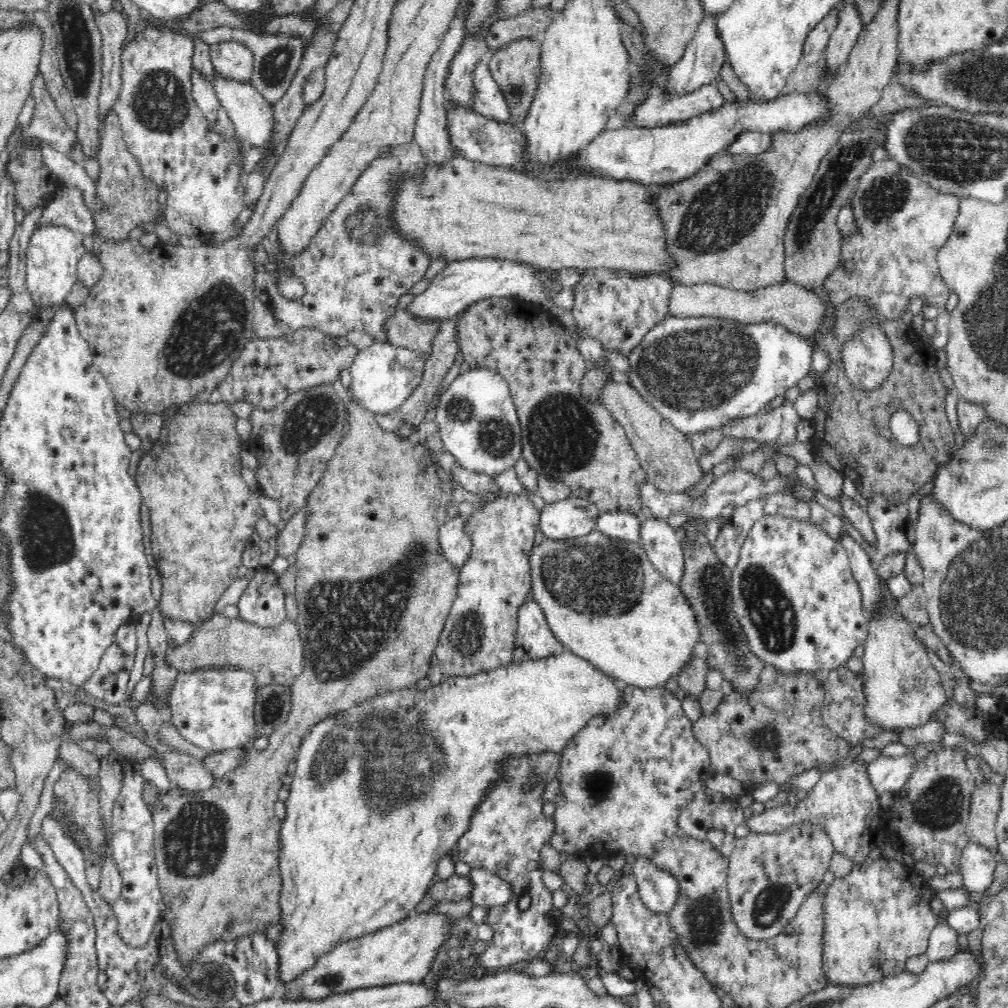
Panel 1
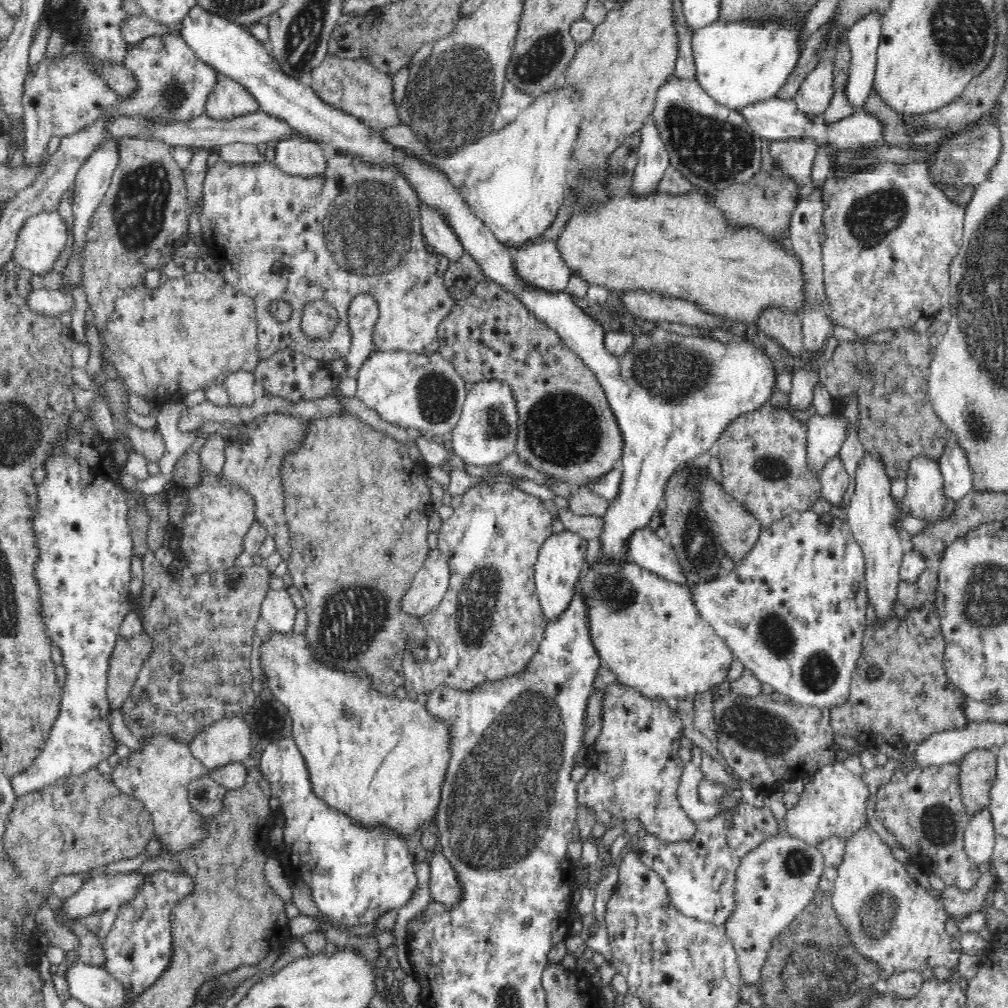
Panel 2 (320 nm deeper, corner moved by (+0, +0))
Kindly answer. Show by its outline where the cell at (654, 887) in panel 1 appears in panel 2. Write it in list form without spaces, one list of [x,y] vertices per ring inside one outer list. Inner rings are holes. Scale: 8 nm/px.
[[[744,802],[726,812],[722,810],[716,819],[704,821],[698,826],[696,834],[689,841],[664,844],[652,836],[644,840],[634,840],[632,848],[637,858],[648,868],[652,869],[666,887],[669,904],[680,914],[696,918],[696,920],[710,920],[714,924],[724,924],[733,909],[734,882],[736,882],[736,867],[740,859],[752,848],[758,846],[768,835],[778,833],[778,820],[775,814],[766,807],[755,808]],[[733,816],[734,829],[728,829],[728,818]]]

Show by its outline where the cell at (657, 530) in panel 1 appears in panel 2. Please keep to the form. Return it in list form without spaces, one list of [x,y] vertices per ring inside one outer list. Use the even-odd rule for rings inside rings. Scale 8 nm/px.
[[[810,510],[796,511],[793,514],[784,515],[781,519],[776,519],[769,527],[761,529],[759,535],[756,544],[739,558],[734,568],[728,571],[728,574],[712,581],[684,584],[687,585],[689,600],[698,609],[703,620],[729,646],[732,656],[738,658],[746,669],[750,669],[760,682],[770,684],[775,692],[790,697],[794,704],[806,706],[830,708],[844,703],[848,698],[850,682],[862,653],[864,632],[867,628],[866,610],[868,610],[865,557],[858,547],[858,543],[852,537],[849,525],[831,513],[816,514]]]

